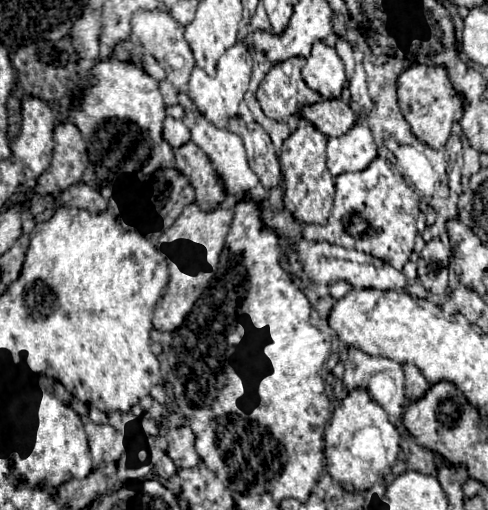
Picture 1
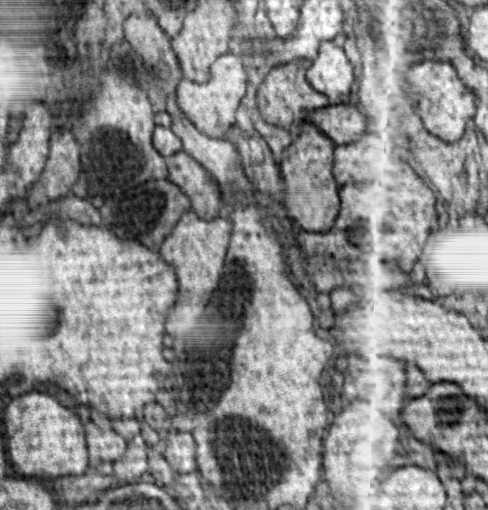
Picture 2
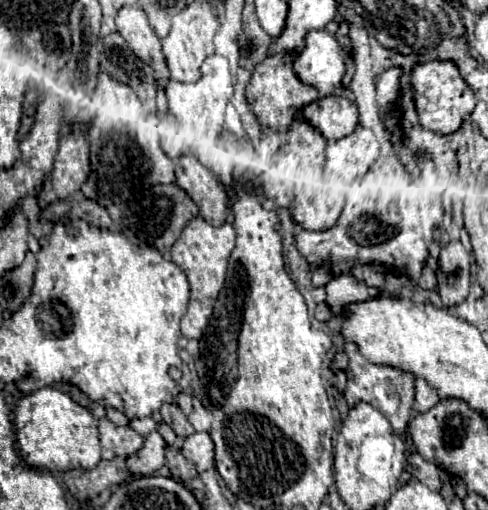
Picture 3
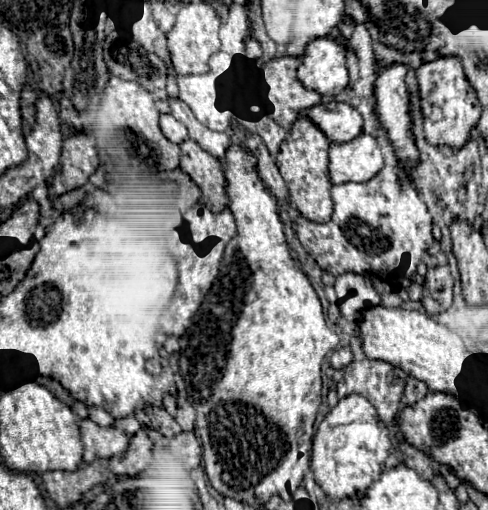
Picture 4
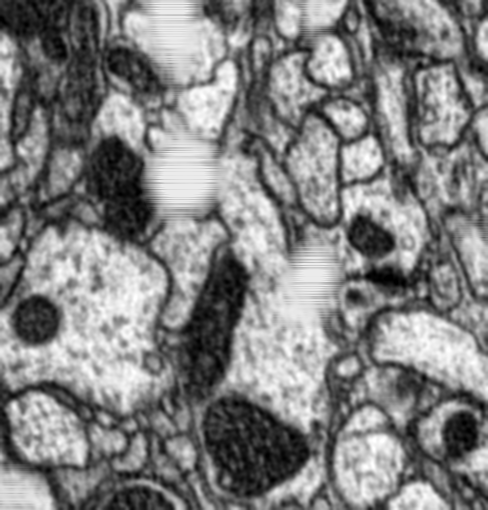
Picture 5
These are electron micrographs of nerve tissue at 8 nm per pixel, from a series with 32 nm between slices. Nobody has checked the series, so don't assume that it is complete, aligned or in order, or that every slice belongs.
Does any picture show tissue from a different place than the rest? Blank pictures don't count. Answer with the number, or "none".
none

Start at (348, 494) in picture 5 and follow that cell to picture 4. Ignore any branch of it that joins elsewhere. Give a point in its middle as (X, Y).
(350, 444)

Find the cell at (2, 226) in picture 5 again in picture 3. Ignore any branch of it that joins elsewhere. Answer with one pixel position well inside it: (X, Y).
(9, 249)

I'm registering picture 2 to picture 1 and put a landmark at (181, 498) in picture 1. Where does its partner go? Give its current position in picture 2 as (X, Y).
(177, 503)

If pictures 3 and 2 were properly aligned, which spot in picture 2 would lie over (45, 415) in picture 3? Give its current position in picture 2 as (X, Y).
(34, 423)

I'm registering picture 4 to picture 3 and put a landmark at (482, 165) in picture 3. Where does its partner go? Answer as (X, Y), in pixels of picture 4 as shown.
(487, 189)

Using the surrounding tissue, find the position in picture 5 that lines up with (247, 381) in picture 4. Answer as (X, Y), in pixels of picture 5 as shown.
(250, 384)

